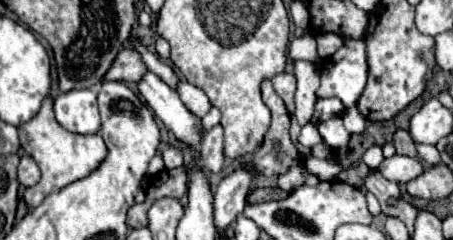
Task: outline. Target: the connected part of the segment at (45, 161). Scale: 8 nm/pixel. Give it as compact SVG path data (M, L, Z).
M46 96L42 102L40 112L24 122L22 126L18 126L18 136L20 136L20 146L26 154L30 154L40 170L42 170L42 178L38 184L34 184L32 188L26 188L24 192L24 200L28 204L28 208L38 206L50 192L56 192L60 188L64 188L66 184L80 180L82 176L88 176L106 156L106 146L100 134L74 134L68 132L66 128L62 128L56 118L54 118L54 110L52 110L52 96Z

